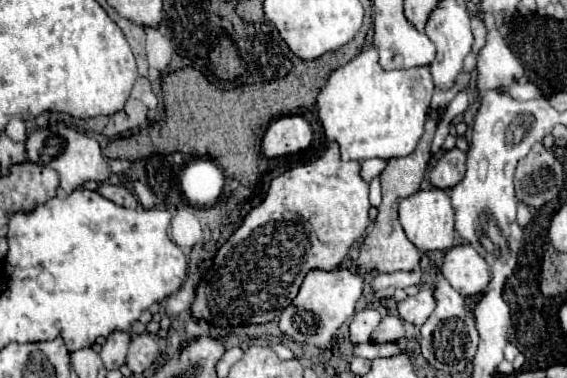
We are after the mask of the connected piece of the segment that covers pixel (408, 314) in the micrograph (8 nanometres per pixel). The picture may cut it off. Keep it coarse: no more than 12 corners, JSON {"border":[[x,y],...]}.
{"border":[[433,289],[397,303],[399,317],[423,325],[435,309]]}

